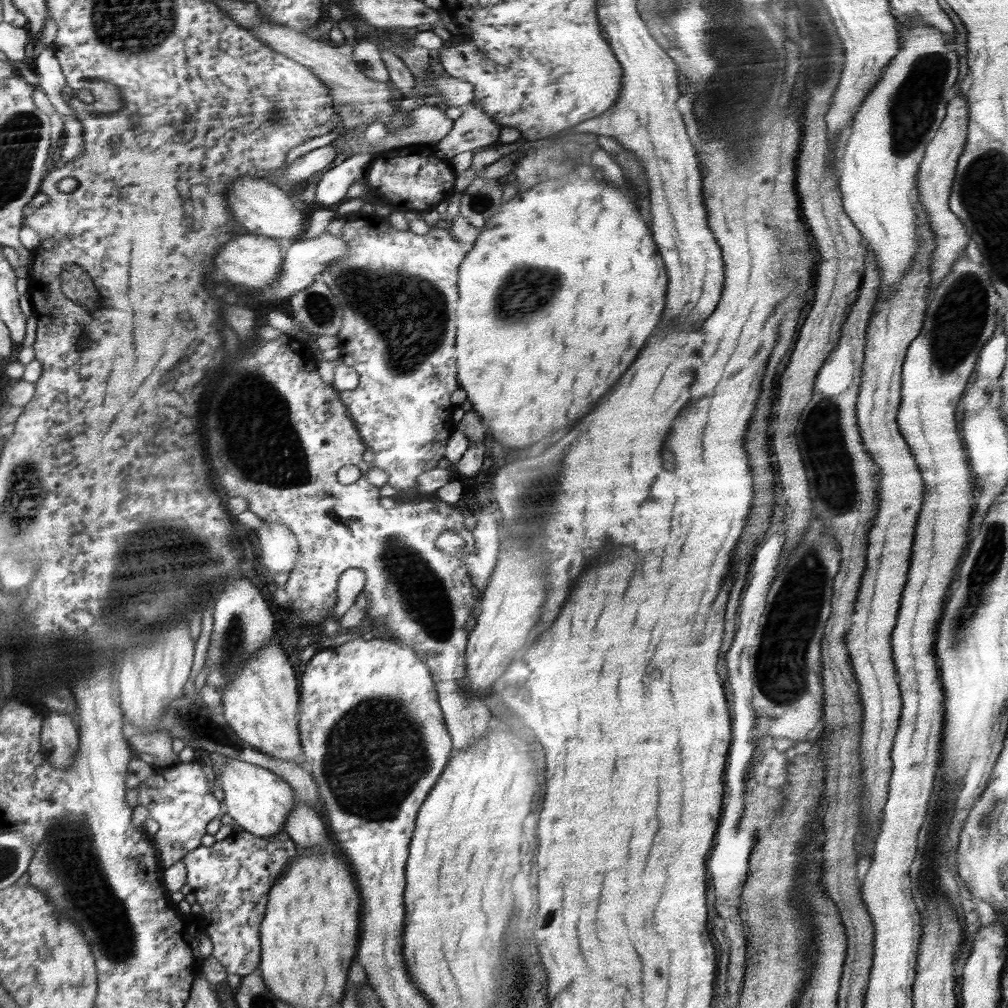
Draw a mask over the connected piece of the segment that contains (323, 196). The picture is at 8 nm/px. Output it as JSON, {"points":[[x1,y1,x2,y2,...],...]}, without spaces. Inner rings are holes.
{"points":[[360,153,346,156,344,161,330,170,320,178,316,186,316,201,320,204,330,206,340,204,346,200,346,192,351,184,365,174,374,158,372,153]]}

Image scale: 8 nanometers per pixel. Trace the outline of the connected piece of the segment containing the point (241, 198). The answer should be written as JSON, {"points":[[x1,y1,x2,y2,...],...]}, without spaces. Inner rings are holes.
{"points":[[240,175,226,189,226,202,234,218,248,232,263,234,284,244,299,240,309,225,309,217,295,208,287,189,280,184,272,184,270,178]]}

